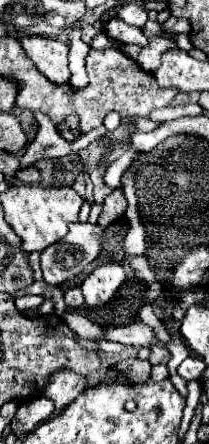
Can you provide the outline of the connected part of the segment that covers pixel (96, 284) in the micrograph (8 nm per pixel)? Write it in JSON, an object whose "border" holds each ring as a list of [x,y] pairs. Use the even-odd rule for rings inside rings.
{"border":[[[108,262],[108,264],[98,266],[80,286],[86,306],[100,308],[100,306],[108,304],[116,296],[118,288],[124,284],[124,280],[126,280],[126,274],[124,274],[122,264]]]}

